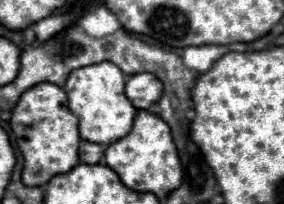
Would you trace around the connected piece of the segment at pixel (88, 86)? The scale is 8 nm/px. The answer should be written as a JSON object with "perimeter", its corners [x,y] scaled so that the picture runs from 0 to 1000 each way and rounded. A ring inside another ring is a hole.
{"perimeter":[[[394,304],[317,314],[296,333],[275,333],[239,373],[225,441],[239,461],[246,549],[282,578],[289,686],[310,686],[373,725],[380,706],[401,706],[408,686],[437,676],[465,637],[465,588],[479,578],[486,539],[437,471],[437,412],[444,412],[444,373]]]}

